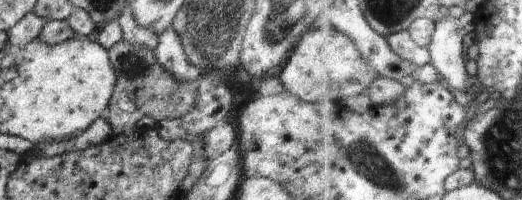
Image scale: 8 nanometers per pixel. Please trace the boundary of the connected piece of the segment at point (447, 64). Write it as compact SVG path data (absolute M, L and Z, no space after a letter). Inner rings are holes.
M476 16L446 18L438 22L434 40L430 44L434 66L458 90L470 88L470 72L466 68L466 36L476 30Z

